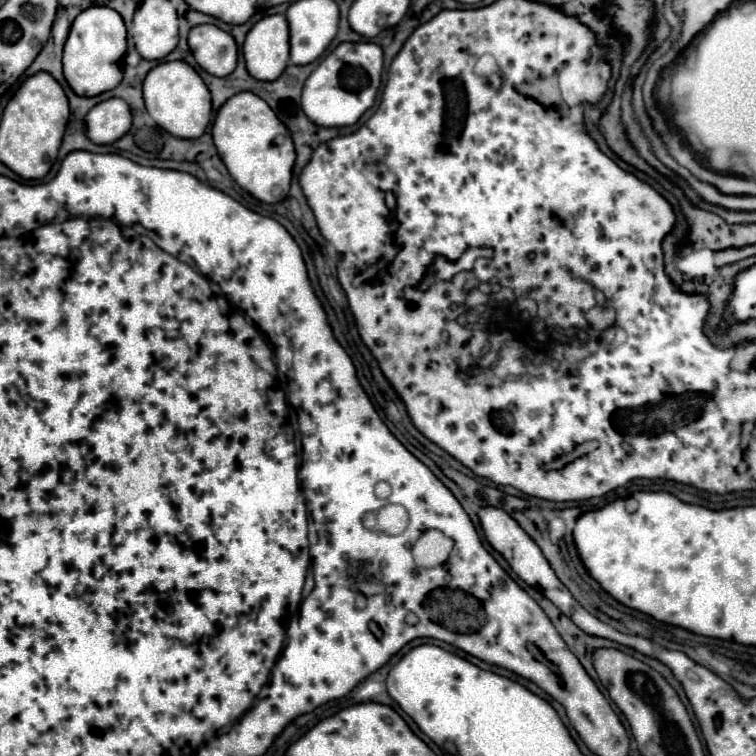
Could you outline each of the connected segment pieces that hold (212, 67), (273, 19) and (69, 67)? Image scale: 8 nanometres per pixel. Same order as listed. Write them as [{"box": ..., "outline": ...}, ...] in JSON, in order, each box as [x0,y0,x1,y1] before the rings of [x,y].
[{"box":[189,25,237,77],"outline":[[[197,25],[189,31],[189,47],[201,69],[215,77],[227,77],[237,65],[235,39],[215,25]]]},{"box":[243,15,289,81],"outline":[[[269,15],[255,23],[243,43],[243,57],[251,77],[275,81],[289,63],[289,25],[283,15]]]},{"box":[62,7,127,97],"outline":[[[89,7],[77,15],[62,55],[63,74],[81,97],[95,97],[115,89],[123,79],[123,57],[127,51],[127,29],[121,15],[109,7]]]}]

